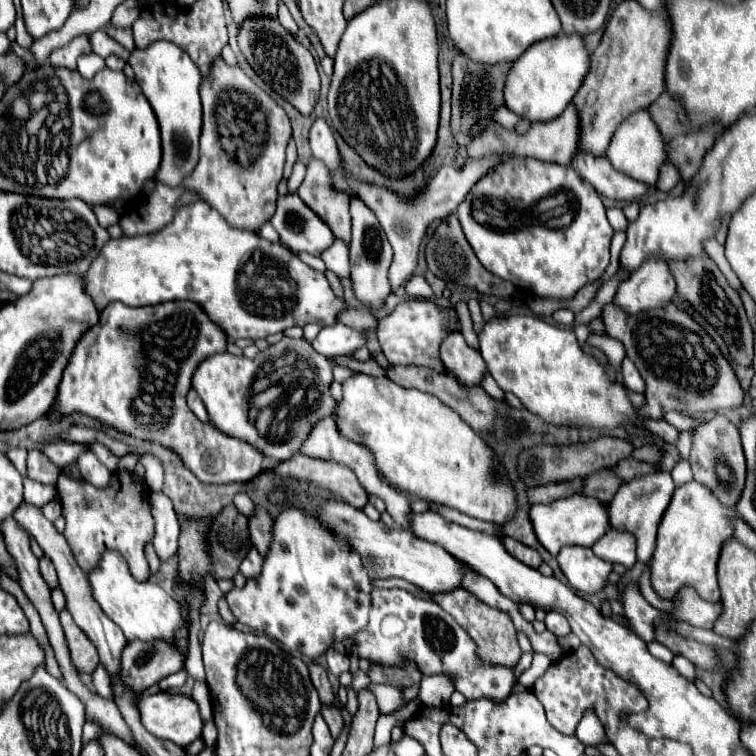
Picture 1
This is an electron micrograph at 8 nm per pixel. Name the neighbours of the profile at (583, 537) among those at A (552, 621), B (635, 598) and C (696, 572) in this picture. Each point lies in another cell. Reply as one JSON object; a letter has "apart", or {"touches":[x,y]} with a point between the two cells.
{"A":"apart","B":"apart","C":"apart"}

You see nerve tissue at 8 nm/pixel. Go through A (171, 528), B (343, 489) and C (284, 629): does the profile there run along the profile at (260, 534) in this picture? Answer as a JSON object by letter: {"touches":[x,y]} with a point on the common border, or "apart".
{"A":"apart","B":"apart","C":{"touches":[272,539]}}

